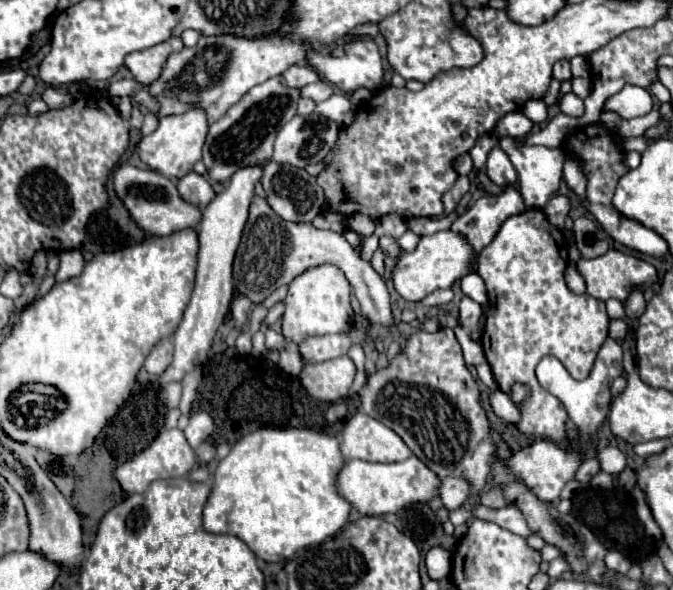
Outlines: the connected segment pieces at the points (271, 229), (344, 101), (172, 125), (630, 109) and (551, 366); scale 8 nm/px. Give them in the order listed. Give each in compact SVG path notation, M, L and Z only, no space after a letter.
M260 196L252 198L248 224L242 232L242 242L234 258L234 290L236 294L244 294L254 304L260 304L282 284L290 284L296 276L300 276L304 270L322 266L322 264L334 264L338 266L346 278L352 284L352 292L356 294L362 314L368 316L372 324L392 326L392 308L388 298L388 288L384 280L374 272L370 262L362 260L352 246L346 242L346 238L332 230L318 230L312 224L294 224L284 222L274 210L268 206L268 202Z
M334 94L328 100L318 102L316 112L322 114L322 116L326 116L326 118L332 118L334 122L338 122L338 126L344 128L344 126L352 124L354 114L356 114L356 106L350 102L348 96Z
M192 108L182 116L160 118L158 128L150 136L144 136L140 140L138 156L144 164L148 164L152 170L160 172L162 176L170 180L180 180L184 174L192 170L194 162L202 158L202 146L206 140L206 132L208 132L208 120L202 108Z
M626 84L618 94L608 98L602 106L604 112L614 112L622 120L646 116L653 109L652 95L646 88L638 88L632 84Z
M608 338L604 342L604 346L600 348L598 352L598 358L594 362L594 368L590 372L590 376L586 380L574 380L568 370L562 366L562 362L558 358L552 358L552 356L546 356L538 368L536 368L536 376L542 384L542 388L546 388L548 392L552 392L568 410L568 416L570 420L576 424L576 430L580 436L584 436L586 440L590 440L598 428L602 426L602 422L606 420L608 416L608 410L610 410L610 384L616 376L622 376L624 370L622 370L622 348L616 340Z

